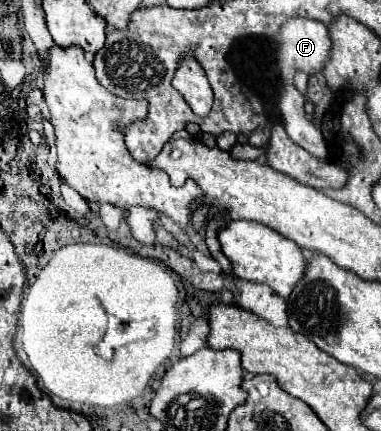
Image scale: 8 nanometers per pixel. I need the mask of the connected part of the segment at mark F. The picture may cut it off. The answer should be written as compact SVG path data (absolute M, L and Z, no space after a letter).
M291 18L279 30L279 62L307 74L321 72L327 62L331 40L327 26L319 20Z

